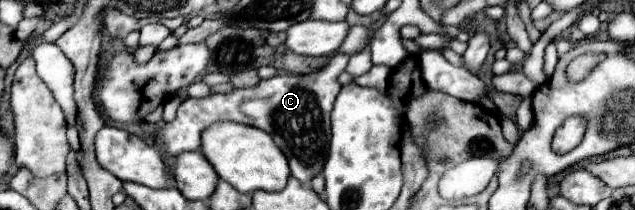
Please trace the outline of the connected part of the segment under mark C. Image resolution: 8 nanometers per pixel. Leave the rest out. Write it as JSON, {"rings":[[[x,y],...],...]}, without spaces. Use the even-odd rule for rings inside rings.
{"rings":[[[339,50],[335,56],[331,56],[327,66],[311,74],[299,74],[299,76],[277,74],[269,80],[261,80],[253,88],[245,88],[245,90],[237,88],[229,94],[213,94],[207,98],[187,98],[177,108],[175,120],[167,122],[165,128],[157,132],[155,144],[159,148],[165,148],[169,158],[175,158],[185,150],[199,150],[201,146],[199,136],[209,124],[219,120],[243,122],[269,132],[275,144],[287,156],[291,176],[295,176],[301,184],[309,184],[315,176],[321,174],[329,154],[331,108],[333,108],[335,96],[341,90],[341,84],[337,82],[337,78],[345,70],[349,58],[351,58],[349,54]]]}

